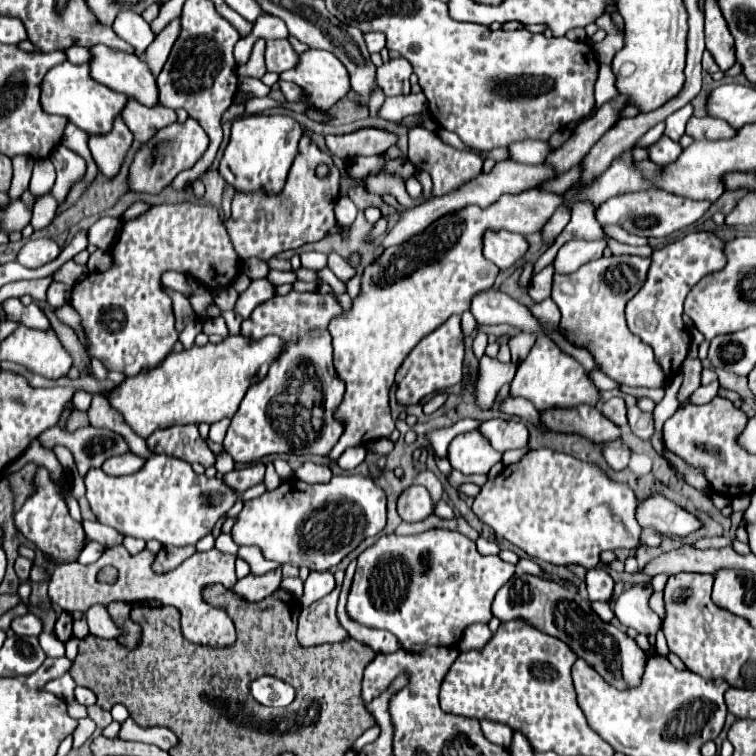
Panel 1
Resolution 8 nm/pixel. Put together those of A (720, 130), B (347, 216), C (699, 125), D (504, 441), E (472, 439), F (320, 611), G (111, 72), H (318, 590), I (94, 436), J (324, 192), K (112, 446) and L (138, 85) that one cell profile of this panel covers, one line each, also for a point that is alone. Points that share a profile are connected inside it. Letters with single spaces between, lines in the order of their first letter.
A C
B
D
E
F
G L
H
I K
J

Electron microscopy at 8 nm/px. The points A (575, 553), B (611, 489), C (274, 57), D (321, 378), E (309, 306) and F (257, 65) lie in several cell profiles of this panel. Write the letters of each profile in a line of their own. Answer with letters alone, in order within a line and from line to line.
A B
C
D E
F

